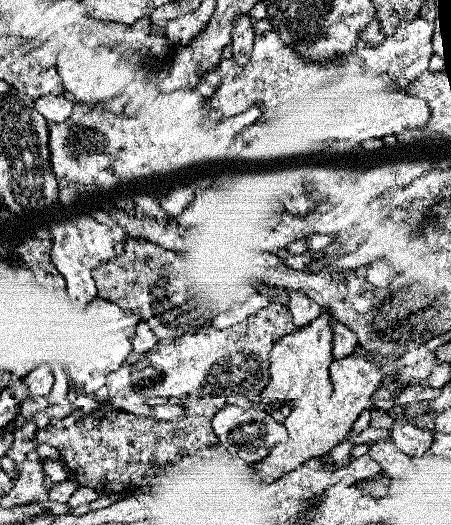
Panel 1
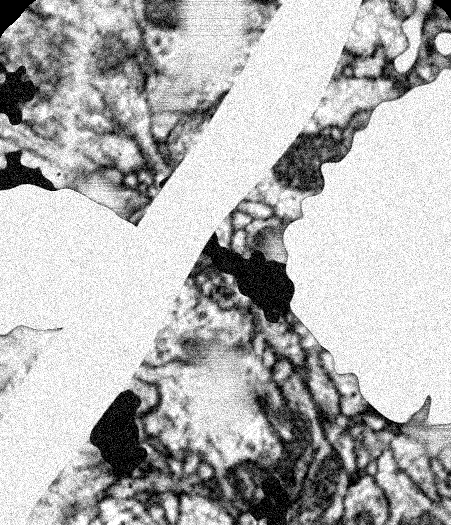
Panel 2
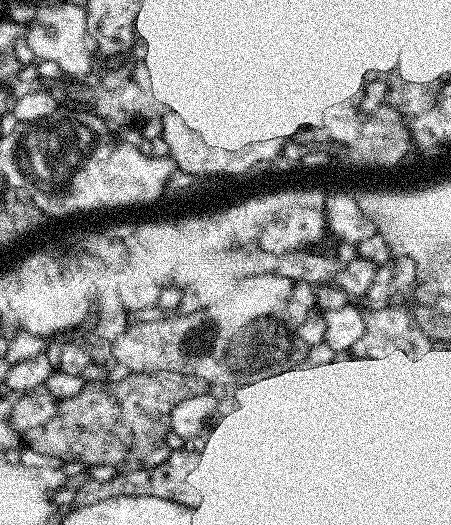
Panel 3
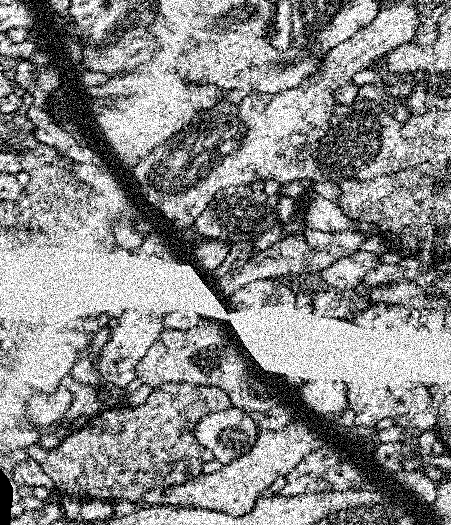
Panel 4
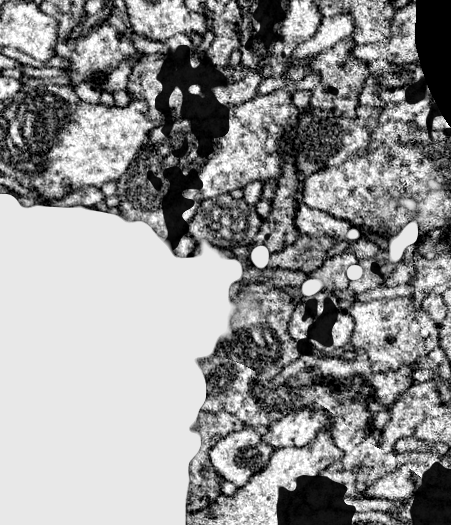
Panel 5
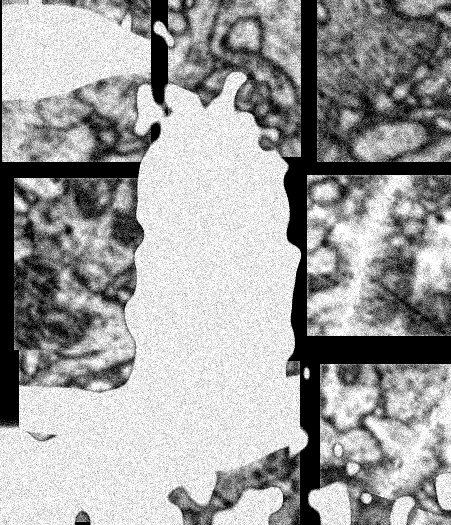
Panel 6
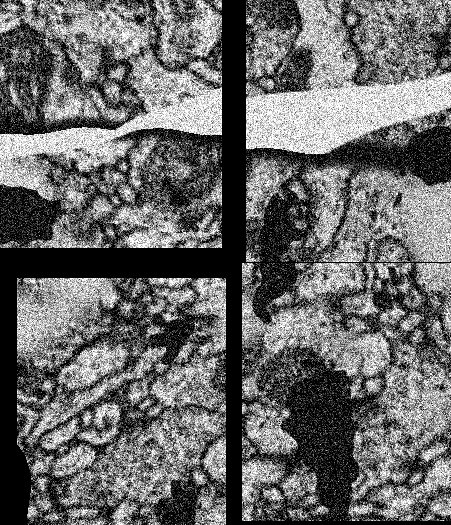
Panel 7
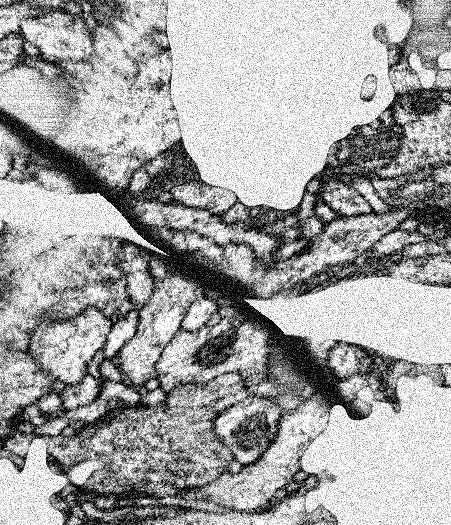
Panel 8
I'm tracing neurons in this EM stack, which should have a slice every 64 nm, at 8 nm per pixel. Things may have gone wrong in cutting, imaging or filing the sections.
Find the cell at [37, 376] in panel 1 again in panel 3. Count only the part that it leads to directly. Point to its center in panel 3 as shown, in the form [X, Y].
[36, 371]

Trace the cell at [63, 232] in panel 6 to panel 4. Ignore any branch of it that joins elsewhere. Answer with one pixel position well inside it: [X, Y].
[118, 9]

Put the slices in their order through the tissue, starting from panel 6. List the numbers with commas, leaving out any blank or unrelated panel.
6, 7, 3, 5, 4, 8, 2, 1

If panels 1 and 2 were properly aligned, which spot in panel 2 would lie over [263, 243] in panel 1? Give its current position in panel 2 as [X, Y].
[142, 198]

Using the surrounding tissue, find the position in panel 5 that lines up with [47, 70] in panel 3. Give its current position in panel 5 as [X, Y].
[4, 54]

